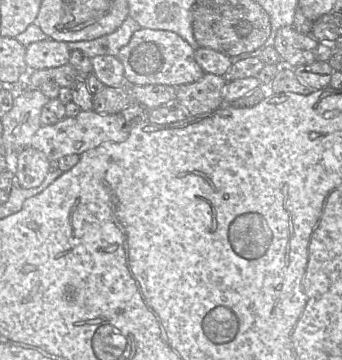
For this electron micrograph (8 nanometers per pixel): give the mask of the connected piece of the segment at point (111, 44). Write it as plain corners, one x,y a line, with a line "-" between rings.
130,16
112,33
92,40
68,42
71,51
80,50
90,58
97,55
117,56
119,50
128,44
134,32
141,26

